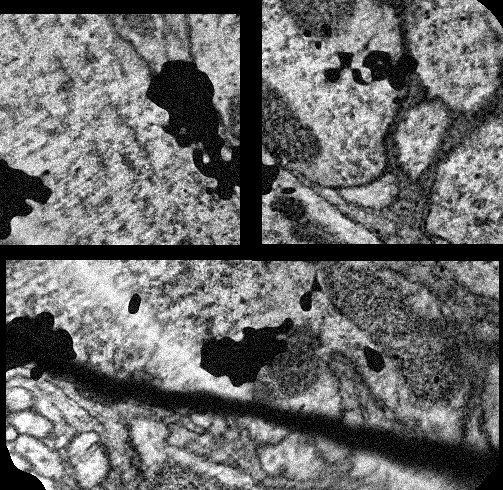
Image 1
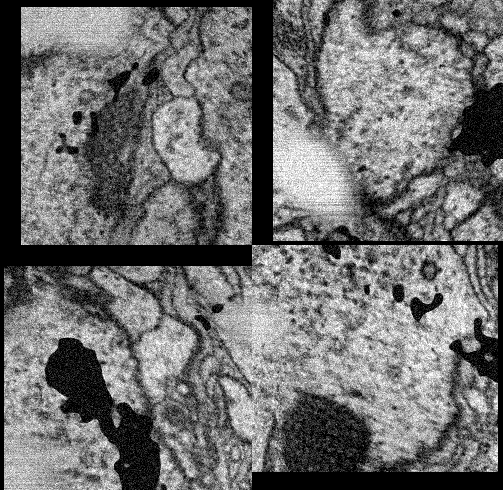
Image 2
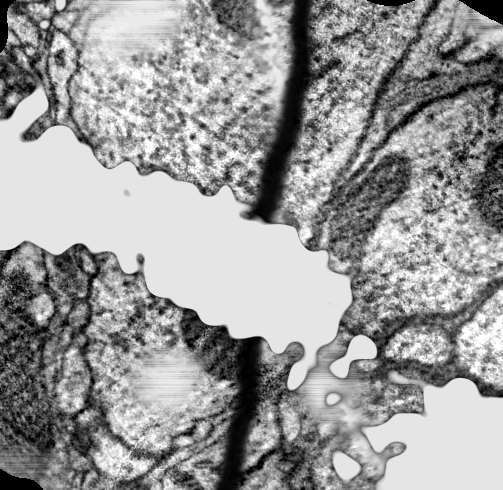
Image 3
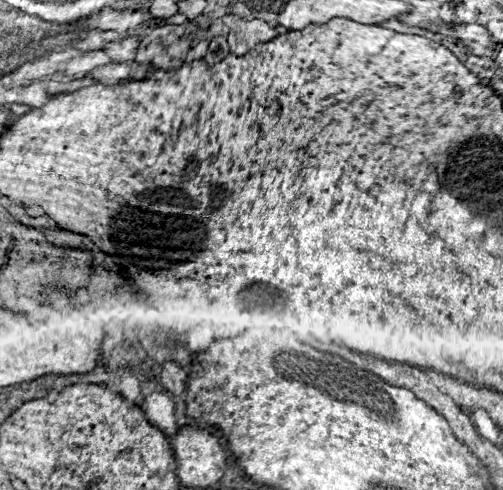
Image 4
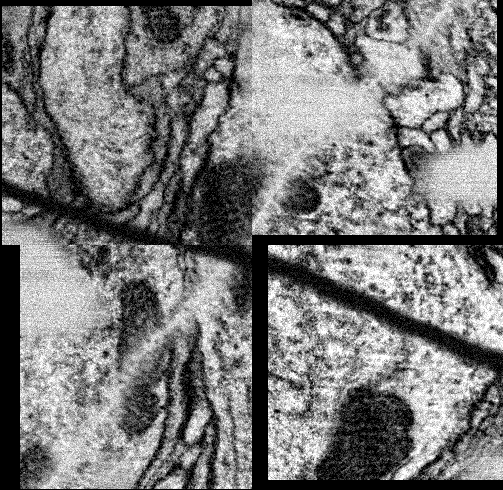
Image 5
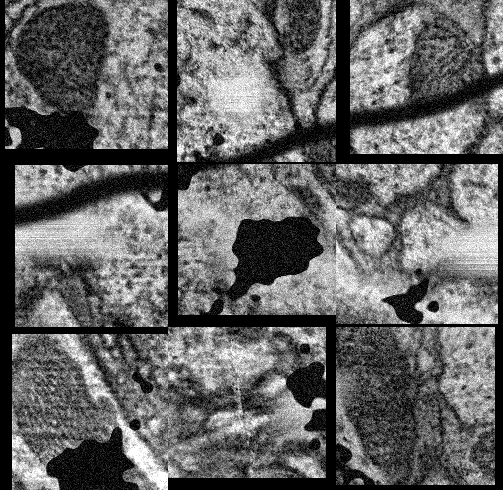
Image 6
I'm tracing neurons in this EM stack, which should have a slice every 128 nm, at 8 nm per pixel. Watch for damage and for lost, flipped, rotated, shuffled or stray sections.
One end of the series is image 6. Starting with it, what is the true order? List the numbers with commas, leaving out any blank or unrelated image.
6, 1, 3, 4, 5, 2

